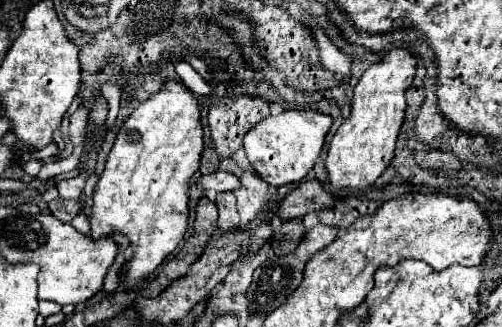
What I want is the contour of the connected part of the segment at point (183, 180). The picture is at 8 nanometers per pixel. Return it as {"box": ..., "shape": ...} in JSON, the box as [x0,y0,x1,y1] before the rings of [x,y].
{"box":[90,78,204,288],"shape":[[[168,78],[154,96],[142,102],[120,128],[114,148],[106,162],[106,170],[100,176],[94,190],[90,224],[92,224],[92,238],[112,234],[114,230],[128,236],[130,248],[134,252],[132,260],[126,262],[128,288],[134,286],[140,278],[152,274],[184,238],[188,228],[190,178],[198,172],[202,148],[204,148],[204,130],[200,124],[200,102],[182,82],[174,78]]]}

